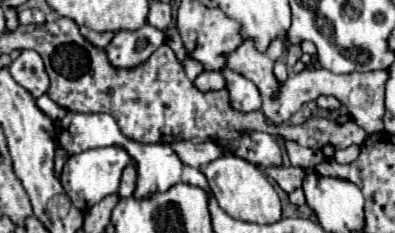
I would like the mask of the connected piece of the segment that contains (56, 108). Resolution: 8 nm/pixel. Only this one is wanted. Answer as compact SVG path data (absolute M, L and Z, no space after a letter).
M48 95L38 97L38 99L36 99L36 103L38 103L38 107L40 107L40 109L50 117L50 119L54 119L54 121L56 121L56 119L60 119L60 117L64 117L64 113L66 113L66 111L64 111L60 105L56 105Z

